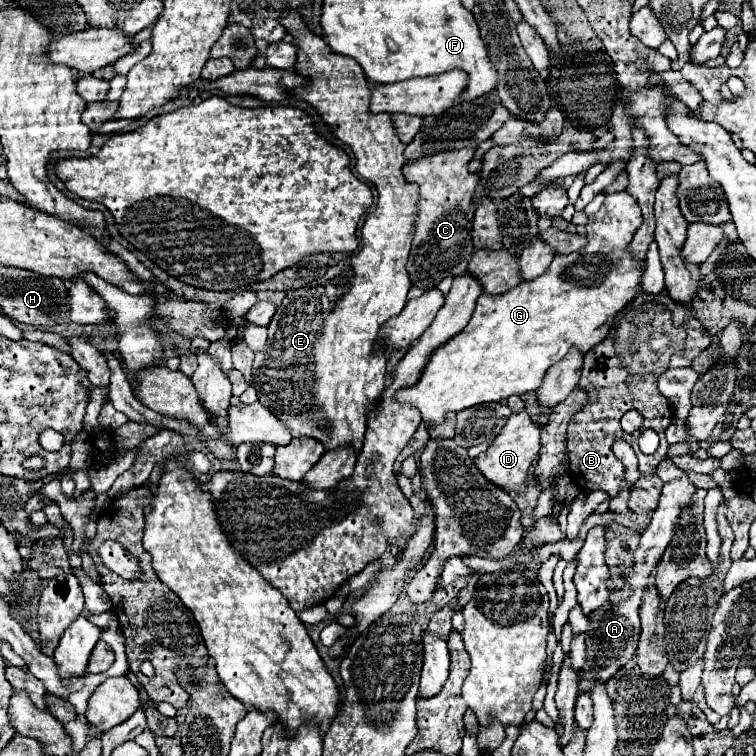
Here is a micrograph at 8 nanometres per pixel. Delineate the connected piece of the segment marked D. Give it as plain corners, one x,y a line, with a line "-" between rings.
526,412
512,414
508,418
506,426
502,428
502,432
492,442
492,446
476,458
478,470
486,476
488,482
496,484
498,488
504,488
506,492
524,494
526,486
528,486
528,470
530,470
534,458
540,454
540,434
542,434
542,428
532,424
532,420

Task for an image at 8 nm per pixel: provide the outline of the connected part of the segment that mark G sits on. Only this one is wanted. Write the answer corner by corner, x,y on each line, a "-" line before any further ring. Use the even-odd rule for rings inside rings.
628,192
608,194
602,208
592,214
586,224
588,244
582,250
576,250
570,256
554,256
552,264
542,276
530,282
522,282
506,294
482,294
468,326
430,356
420,382
412,388
396,392
396,400
400,400
400,404
412,404
414,408
418,408
426,426
430,426
442,424
448,412
462,412
464,408
484,402
502,402
512,394
522,396
526,392
534,392
542,384
546,370
554,362
562,360
566,356
566,350
578,348
582,354
586,354
596,344
600,344
614,326
616,314
624,310
624,306
632,298
638,296
646,266
644,262
632,258
628,244
632,242
632,236
640,226
642,212
638,202

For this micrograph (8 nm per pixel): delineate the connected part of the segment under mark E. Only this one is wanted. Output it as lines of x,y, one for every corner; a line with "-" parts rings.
286,12
280,16
280,22
286,32
292,34
294,46
298,48
294,70
306,78
306,86
294,88
292,94
314,106
320,118
330,126
332,134
352,148
358,174
370,180
378,190
378,204
362,226
362,250
358,254
352,254
328,268
326,274
312,286
286,294
272,318
272,324
268,326
268,342
264,350
256,352
252,366
252,386
256,388
260,402
286,426
290,426
296,438
314,438
322,442
326,450
352,446
358,454
364,442
368,414
374,404
378,404
386,388
386,358
382,350
374,350
374,344
378,342
378,332
386,320
396,316
406,306
406,294
412,286
406,272
406,260
412,246
412,232
416,228
416,200
420,192
416,184
408,184
404,180
404,144
392,130
390,116
368,112
370,86
360,64
354,58
332,52
322,38
308,30
302,16
296,16
296,12

